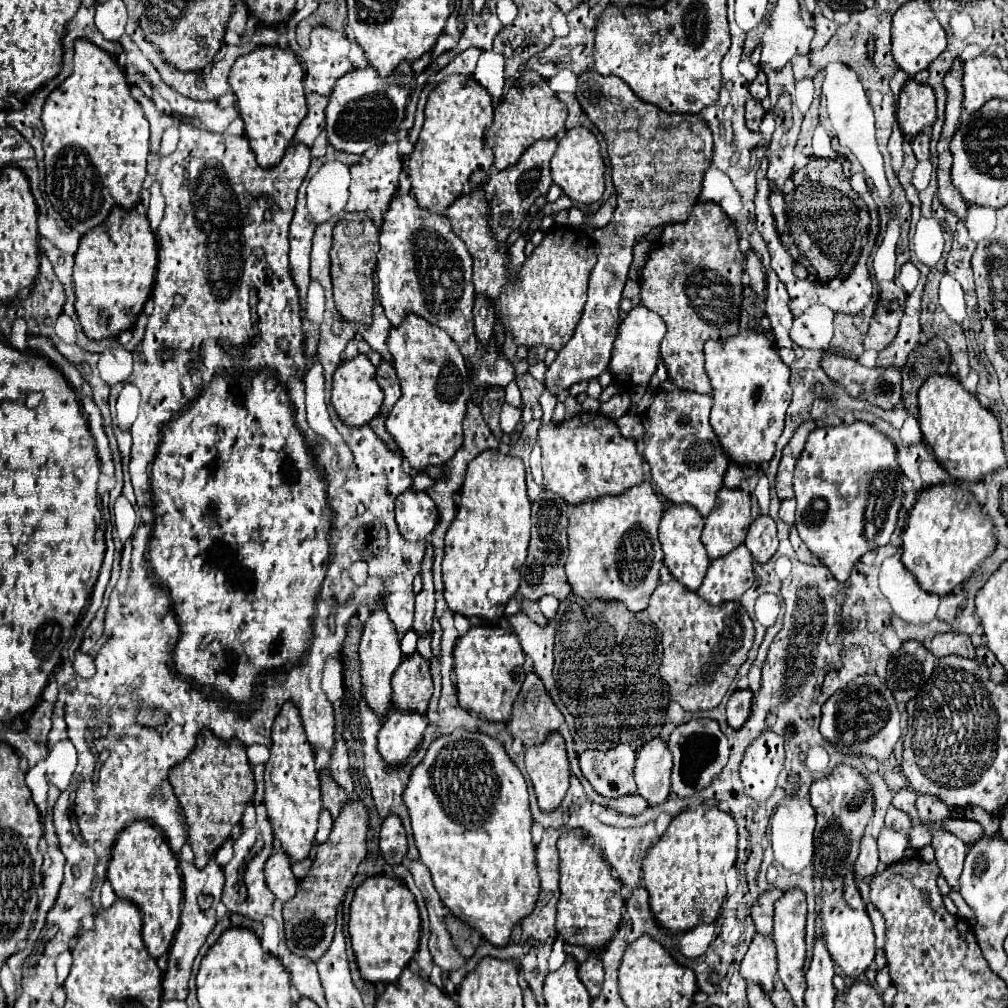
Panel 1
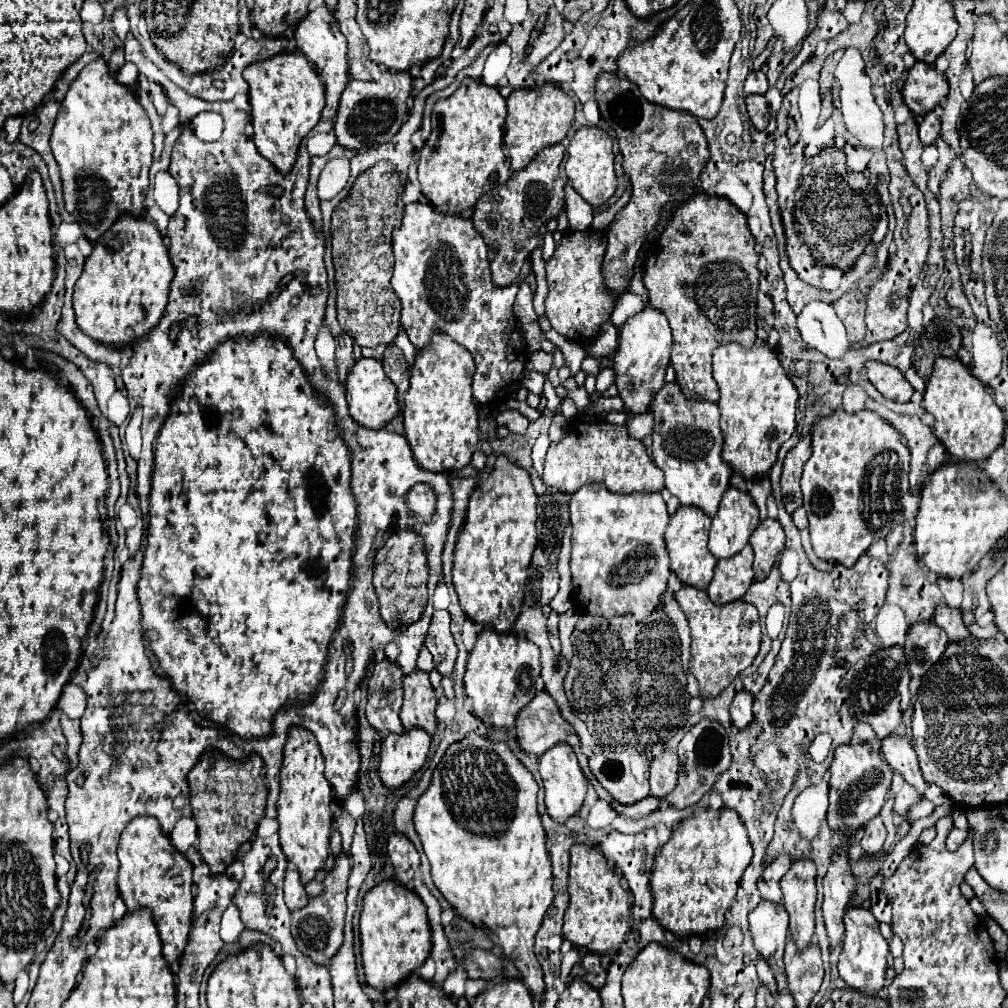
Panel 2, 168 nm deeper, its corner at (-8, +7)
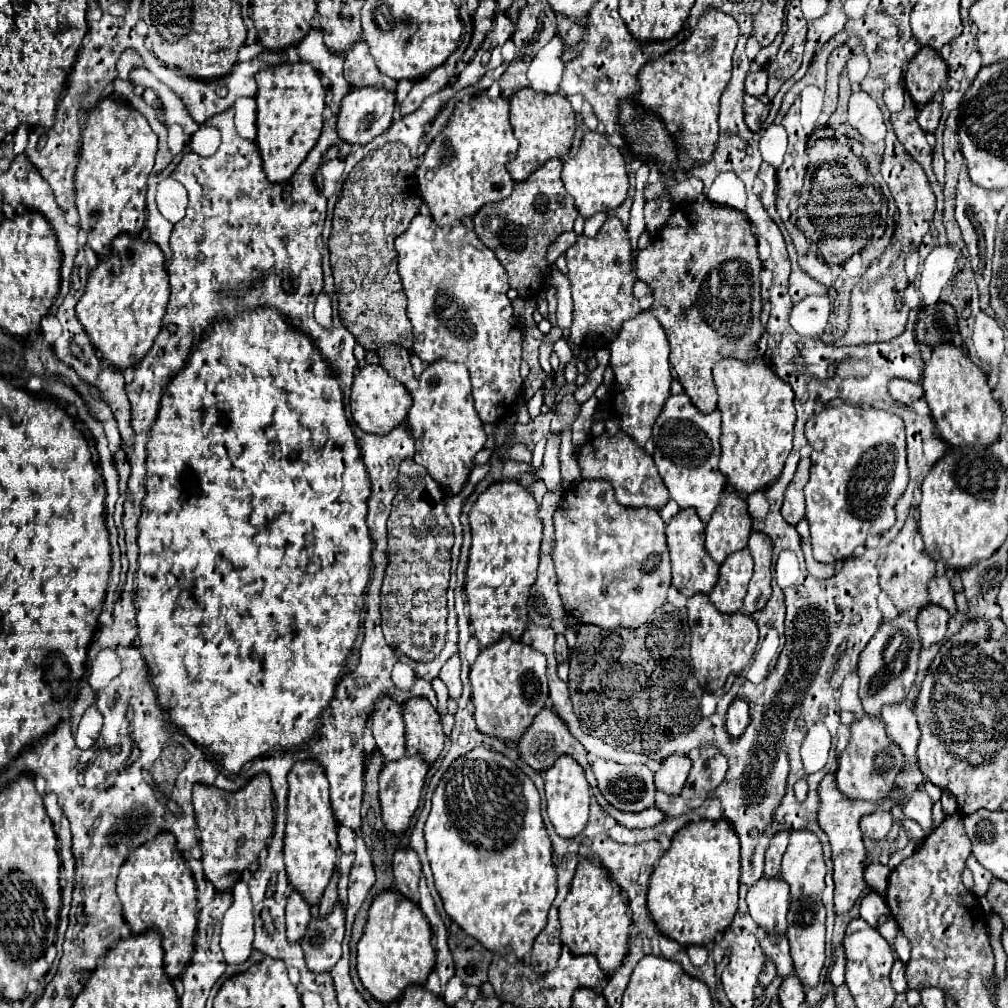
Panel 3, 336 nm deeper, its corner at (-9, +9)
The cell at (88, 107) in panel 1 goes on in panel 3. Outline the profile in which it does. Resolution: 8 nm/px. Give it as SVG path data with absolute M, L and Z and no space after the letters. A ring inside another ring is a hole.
M103 99L93 109L87 111L83 123L83 145L79 151L79 161L75 169L75 207L79 211L81 223L79 227L87 231L87 245L99 255L111 255L111 241L117 235L131 235L139 237L145 227L145 193L147 193L147 179L153 171L153 161L157 153L157 137L153 129L147 125L147 119L127 105L115 99Z

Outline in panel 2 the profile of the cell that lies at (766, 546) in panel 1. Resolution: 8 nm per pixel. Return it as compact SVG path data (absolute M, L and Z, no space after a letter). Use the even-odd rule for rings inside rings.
M764 519L758 529L750 535L750 545L754 547L754 575L756 579L764 579L774 563L778 561L782 547L786 545L786 535L782 525L776 519Z

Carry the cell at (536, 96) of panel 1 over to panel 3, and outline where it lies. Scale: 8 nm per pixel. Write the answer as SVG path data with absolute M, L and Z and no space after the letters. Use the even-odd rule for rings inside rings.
M521 89L509 99L509 103L511 103L511 125L519 141L519 151L509 165L509 173L513 181L525 181L535 169L539 169L549 159L553 157L565 159L569 155L573 135L577 129L577 117L571 103L561 93L549 95L533 89Z

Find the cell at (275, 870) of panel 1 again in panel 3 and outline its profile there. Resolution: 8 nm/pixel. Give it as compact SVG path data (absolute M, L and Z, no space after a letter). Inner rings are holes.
M293 891L293 895L287 901L285 917L287 917L287 921L285 921L285 925L287 925L287 939L291 943L301 941L305 931L307 931L307 925L311 921L311 915L309 915L307 901L303 901L303 897L297 891Z

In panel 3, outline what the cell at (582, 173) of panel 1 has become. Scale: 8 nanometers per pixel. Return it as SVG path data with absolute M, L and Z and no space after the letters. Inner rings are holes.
M589 131L583 137L579 151L563 163L561 179L567 193L575 199L575 207L579 209L583 219L593 217L595 213L607 213L611 209L617 209L625 203L629 191L629 177L623 153L619 151L619 147L611 145L605 135L599 135L595 131Z

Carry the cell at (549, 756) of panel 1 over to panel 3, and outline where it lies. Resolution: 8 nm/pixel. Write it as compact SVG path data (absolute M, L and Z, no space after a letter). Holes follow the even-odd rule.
M559 757L559 761L555 761L555 765L545 773L545 795L547 795L547 813L555 831L565 839L577 837L585 829L589 819L591 791L583 769L579 769L579 763L573 757Z

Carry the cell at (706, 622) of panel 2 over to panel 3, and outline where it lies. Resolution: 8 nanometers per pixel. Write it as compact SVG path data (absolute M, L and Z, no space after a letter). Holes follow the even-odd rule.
M697 593L687 599L689 611L689 625L691 625L691 663L701 687L709 693L723 689L727 677L731 673L739 673L743 667L749 665L755 647L757 647L757 625L745 613L719 613L715 605L709 601L707 595Z

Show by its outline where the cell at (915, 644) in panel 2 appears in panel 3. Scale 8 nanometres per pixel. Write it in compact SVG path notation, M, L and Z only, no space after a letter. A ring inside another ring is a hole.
M931 603L919 611L917 625L919 625L919 637L923 643L923 649L927 649L943 639L945 629L947 629L947 621L949 621L947 609L943 609L939 605Z

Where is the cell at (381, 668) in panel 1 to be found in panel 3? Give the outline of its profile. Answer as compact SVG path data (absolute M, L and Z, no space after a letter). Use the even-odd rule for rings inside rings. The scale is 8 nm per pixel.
M383 697L383 701L379 701L371 717L371 723L375 743L383 759L385 761L401 759L405 755L401 707L391 697Z

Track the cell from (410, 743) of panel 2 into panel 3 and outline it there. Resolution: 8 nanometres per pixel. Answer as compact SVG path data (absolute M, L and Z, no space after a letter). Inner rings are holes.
M403 757L399 761L391 761L391 765L385 763L381 775L379 775L379 799L381 799L381 817L385 823L385 829L399 835L409 829L411 817L415 815L421 799L421 791L425 785L427 765L419 761L419 757Z

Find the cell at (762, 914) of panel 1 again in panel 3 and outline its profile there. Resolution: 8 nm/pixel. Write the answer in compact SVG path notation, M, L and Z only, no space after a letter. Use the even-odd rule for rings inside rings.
M779 831L771 837L769 849L765 853L765 877L775 877L779 875L779 867L781 867L781 857L787 849L787 841L789 841L789 833L787 831Z

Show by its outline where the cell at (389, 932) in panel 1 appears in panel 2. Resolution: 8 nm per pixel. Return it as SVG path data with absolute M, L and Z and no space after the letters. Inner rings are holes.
M388 879L372 887L364 895L364 909L360 915L362 963L366 983L386 991L396 987L406 975L414 973L430 953L430 927L422 899L396 879Z

